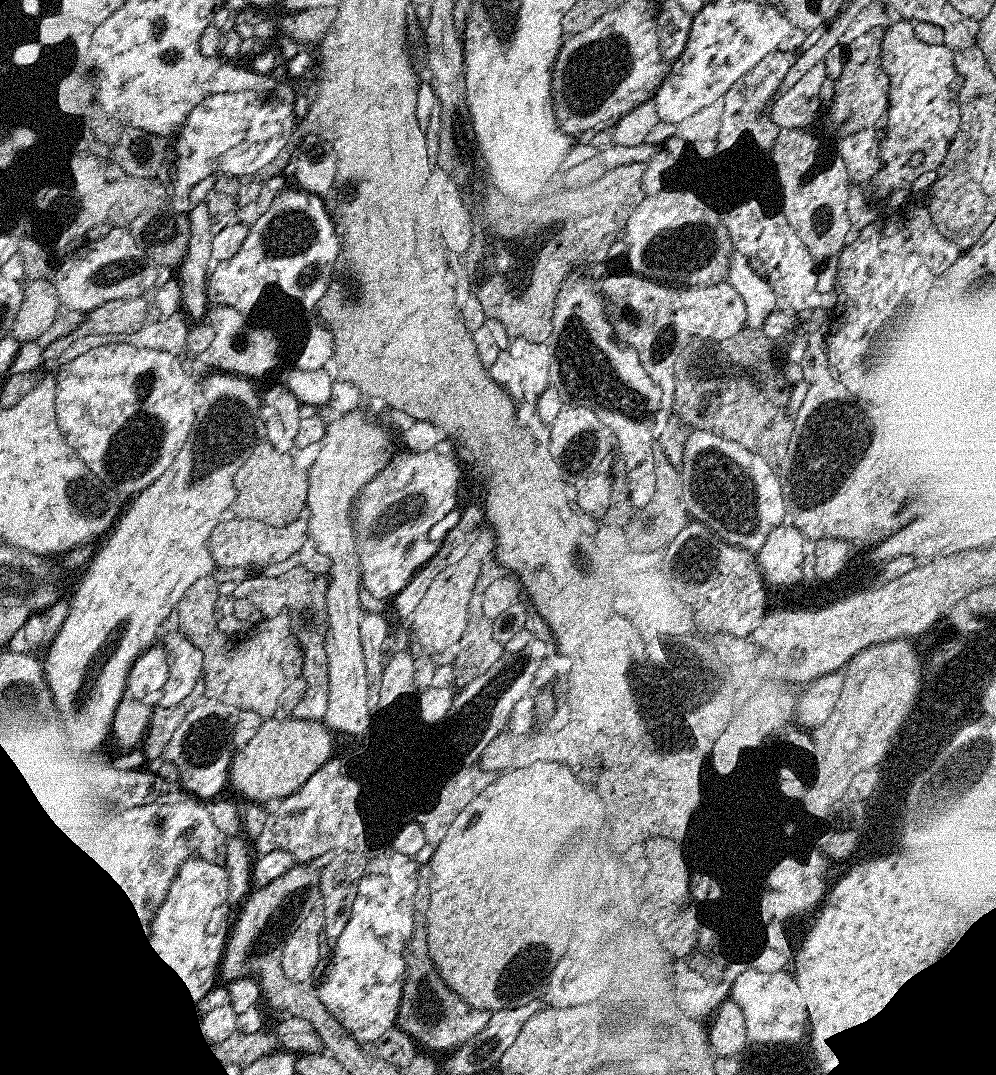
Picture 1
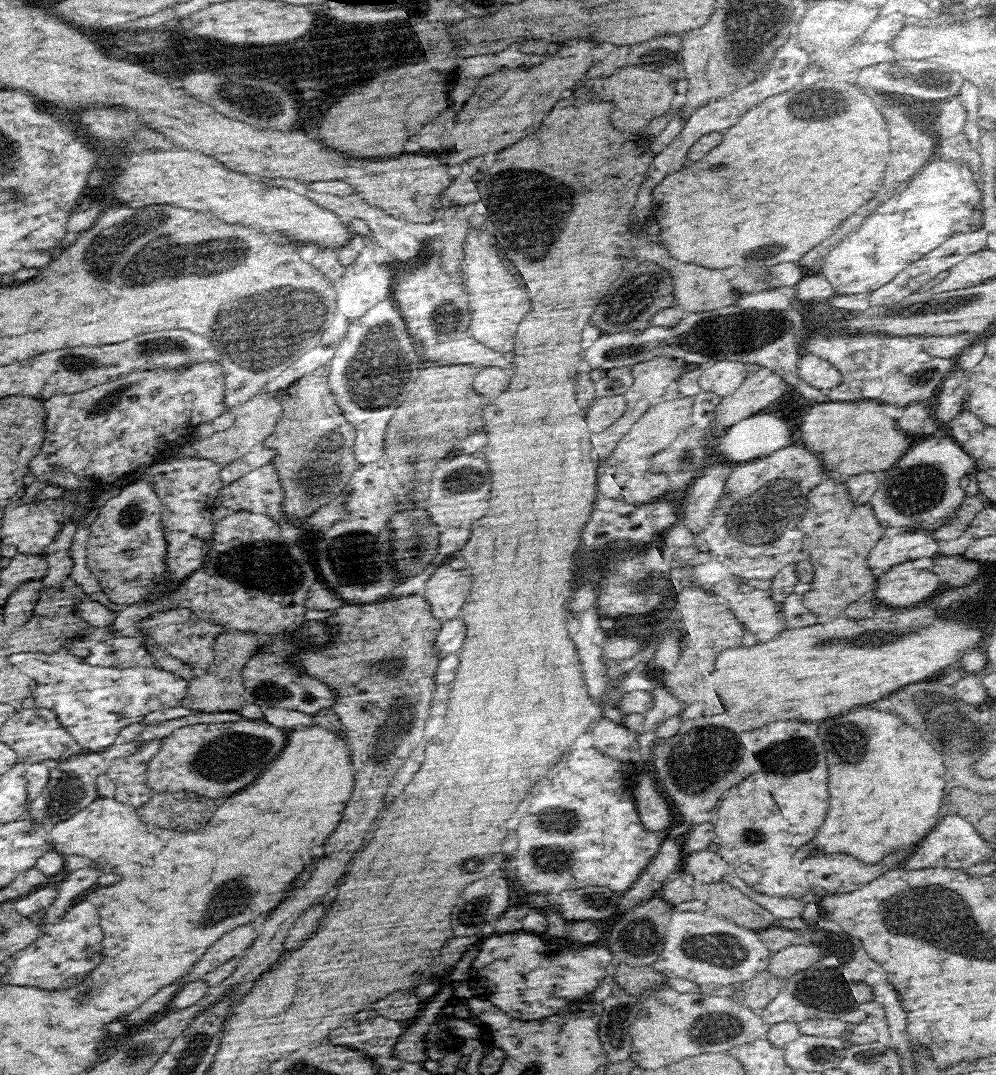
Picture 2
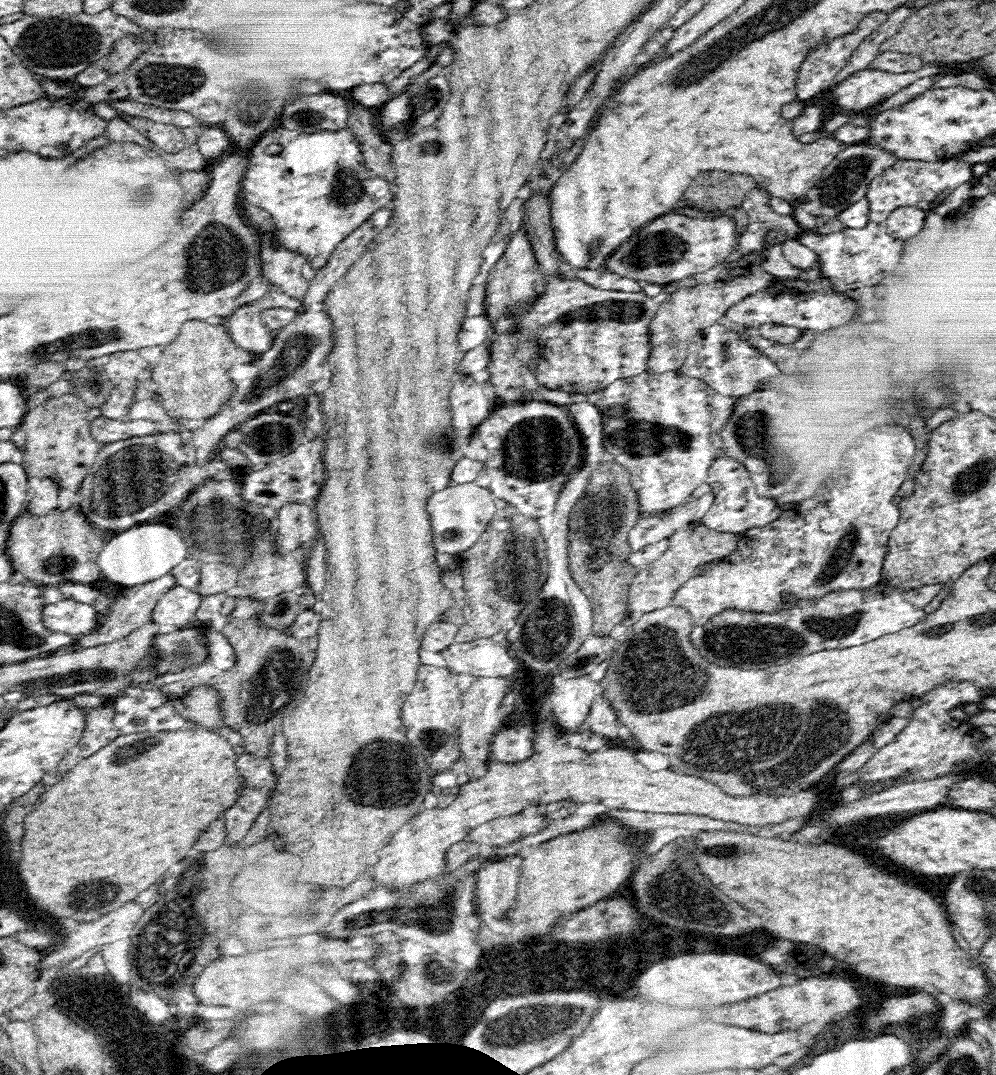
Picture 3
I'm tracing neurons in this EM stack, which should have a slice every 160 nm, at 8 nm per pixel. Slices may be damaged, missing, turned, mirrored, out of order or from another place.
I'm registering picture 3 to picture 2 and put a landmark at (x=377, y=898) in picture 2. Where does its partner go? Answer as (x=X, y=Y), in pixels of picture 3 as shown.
(x=520, y=113)

